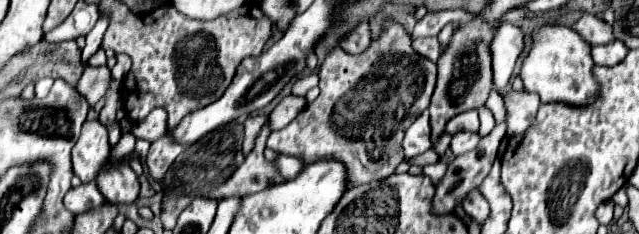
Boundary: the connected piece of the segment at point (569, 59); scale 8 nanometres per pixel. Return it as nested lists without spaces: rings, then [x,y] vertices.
[[[542,25],[532,31],[532,47],[522,61],[520,77],[524,81],[524,89],[538,93],[542,103],[564,101],[570,105],[588,105],[598,93],[598,85],[592,77],[592,65],[590,45],[586,45],[572,27]]]

